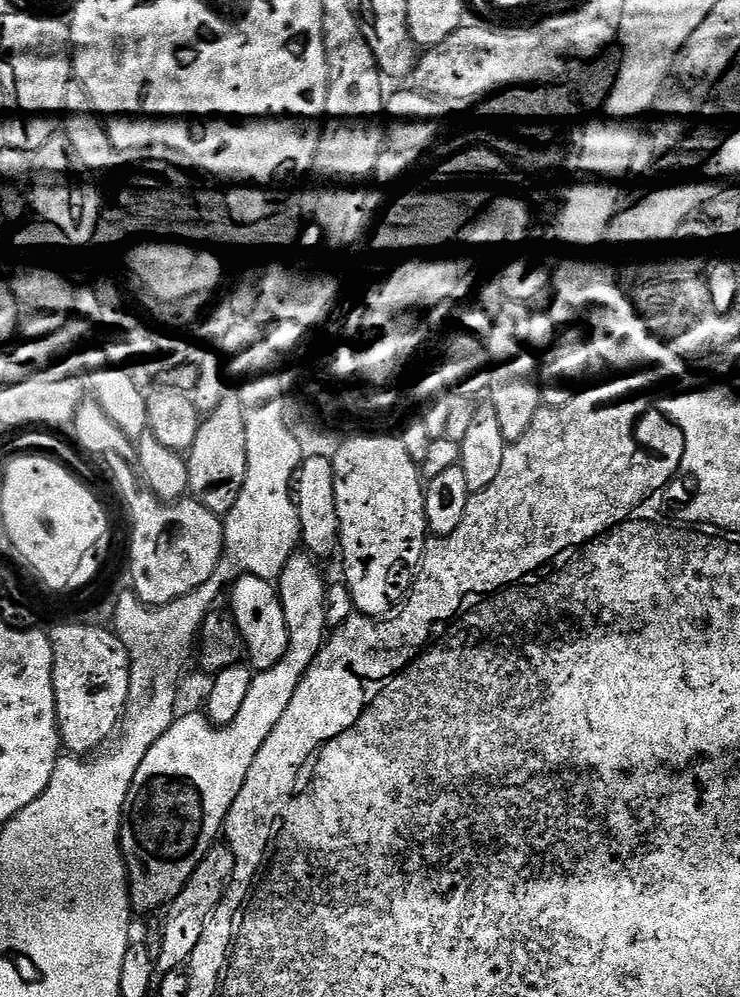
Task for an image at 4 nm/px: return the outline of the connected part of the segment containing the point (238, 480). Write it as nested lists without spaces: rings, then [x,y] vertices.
[[[239,407],[217,410],[197,429],[194,446],[186,453],[188,492],[212,516],[224,518],[238,501],[246,479],[246,439]]]

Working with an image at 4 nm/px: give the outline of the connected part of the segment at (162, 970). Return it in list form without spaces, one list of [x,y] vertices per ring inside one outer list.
[[[215,845],[208,852],[207,858],[195,868],[194,874],[187,880],[186,886],[179,892],[178,898],[172,900],[165,911],[166,918],[162,928],[159,952],[154,958],[154,970],[157,975],[179,971],[189,960],[195,946],[205,932],[205,924],[213,914],[213,910],[224,897],[228,881],[233,872],[233,854],[231,849],[223,845]]]

